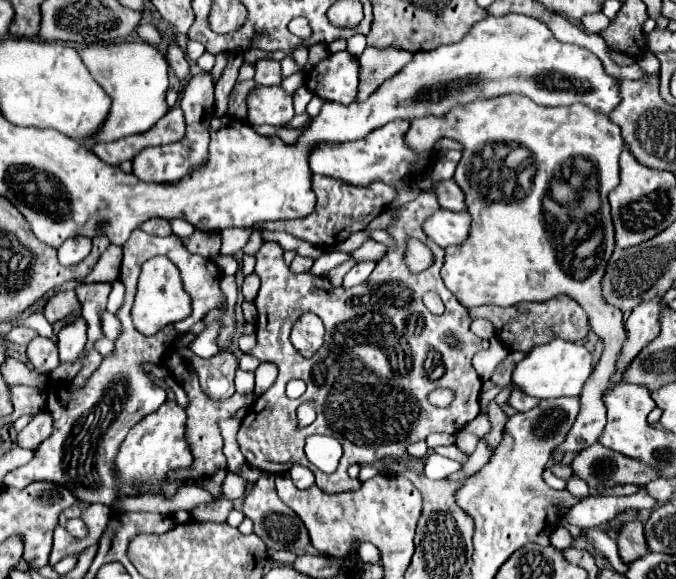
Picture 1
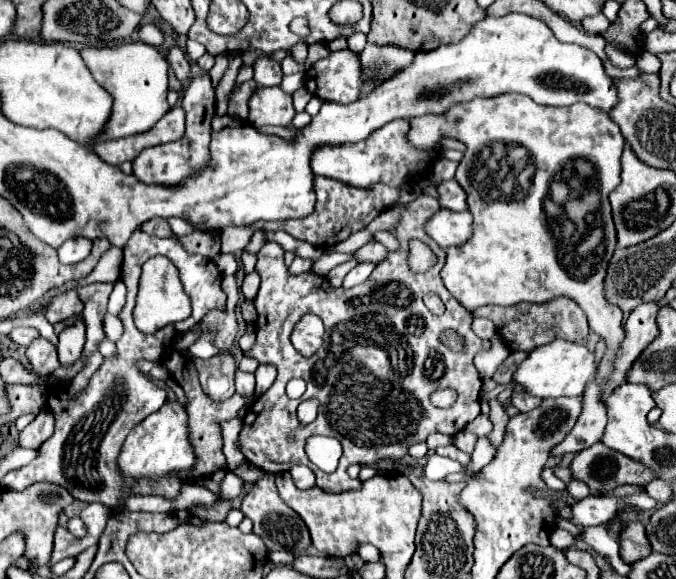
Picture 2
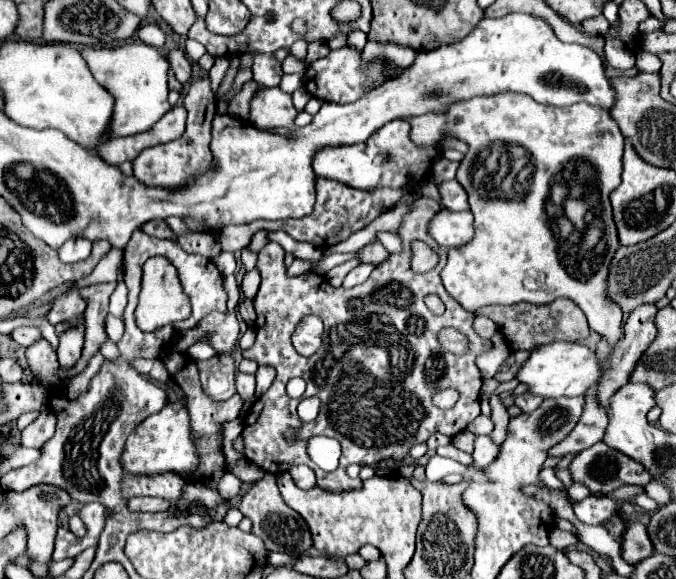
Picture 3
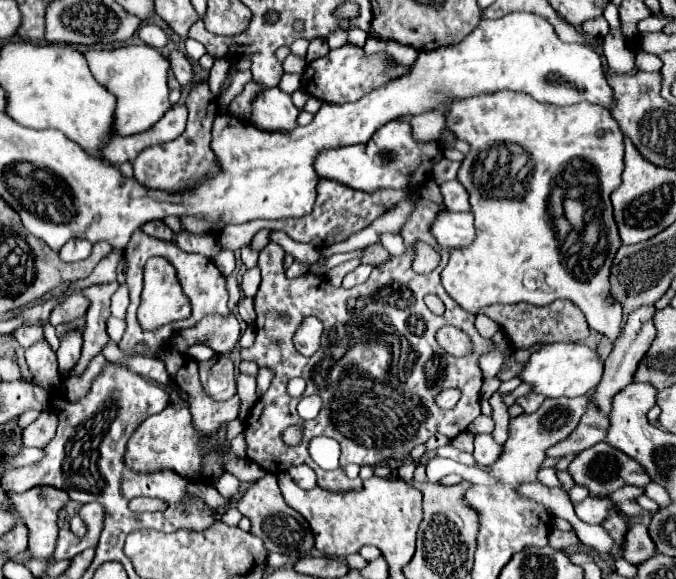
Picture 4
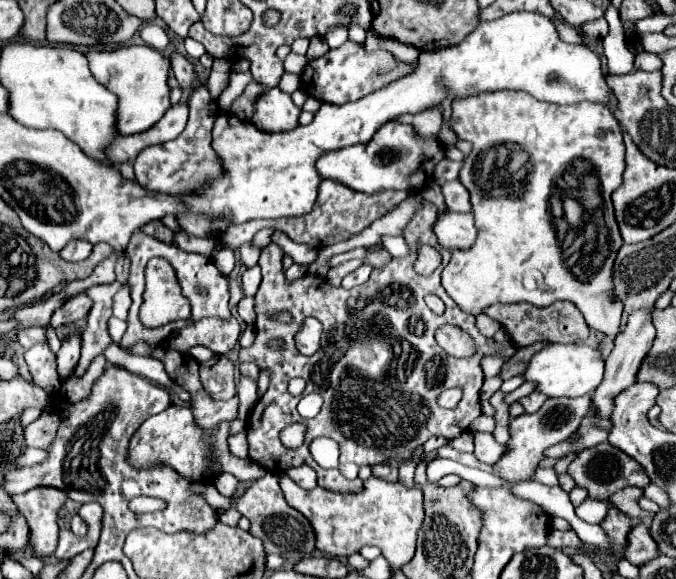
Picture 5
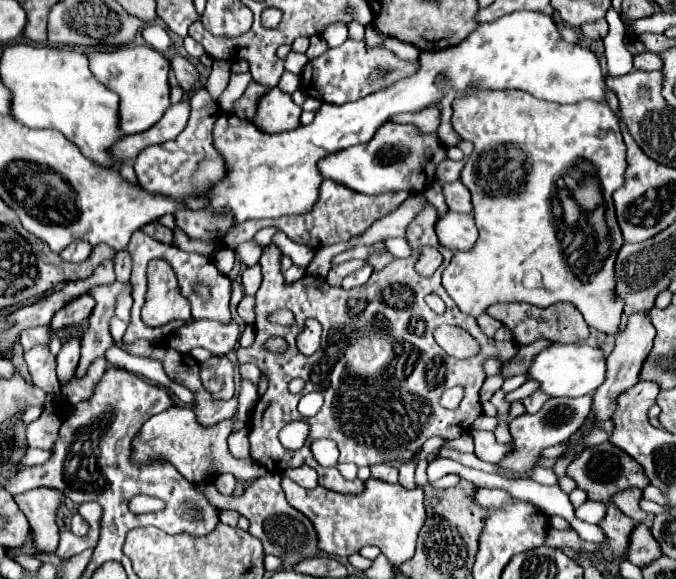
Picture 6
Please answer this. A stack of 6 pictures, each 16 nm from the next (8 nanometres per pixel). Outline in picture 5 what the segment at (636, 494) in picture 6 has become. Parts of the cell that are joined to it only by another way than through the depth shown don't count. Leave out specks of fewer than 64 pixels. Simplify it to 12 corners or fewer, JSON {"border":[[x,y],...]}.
{"border":[[624,488],[612,496],[612,504],[636,522],[646,518],[638,506],[640,488]]}

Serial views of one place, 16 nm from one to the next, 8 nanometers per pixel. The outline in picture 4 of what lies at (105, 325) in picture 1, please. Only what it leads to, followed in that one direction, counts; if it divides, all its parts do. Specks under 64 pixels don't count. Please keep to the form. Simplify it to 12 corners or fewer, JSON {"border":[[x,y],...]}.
{"border":[[108,318],[108,334],[118,342],[126,330],[124,320]]}

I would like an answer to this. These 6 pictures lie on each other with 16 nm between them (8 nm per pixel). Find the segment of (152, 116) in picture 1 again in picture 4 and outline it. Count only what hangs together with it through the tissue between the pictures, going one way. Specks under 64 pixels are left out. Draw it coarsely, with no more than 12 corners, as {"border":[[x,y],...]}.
{"border":[[152,46],[84,52],[116,94],[116,134],[170,108],[170,62]]}

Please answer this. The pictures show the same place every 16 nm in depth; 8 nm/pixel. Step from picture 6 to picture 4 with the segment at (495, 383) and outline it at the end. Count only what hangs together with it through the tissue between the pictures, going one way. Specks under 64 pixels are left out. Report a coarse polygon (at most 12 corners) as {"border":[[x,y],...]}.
{"border":[[496,377],[484,379],[481,399],[489,400],[502,382]]}

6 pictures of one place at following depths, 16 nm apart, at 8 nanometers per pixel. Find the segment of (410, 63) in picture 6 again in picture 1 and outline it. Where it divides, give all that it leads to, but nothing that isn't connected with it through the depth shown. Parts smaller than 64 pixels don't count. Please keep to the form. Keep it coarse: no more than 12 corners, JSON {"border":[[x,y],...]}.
{"border":[[348,50],[314,66],[304,86],[322,100],[358,96],[360,62]]}

